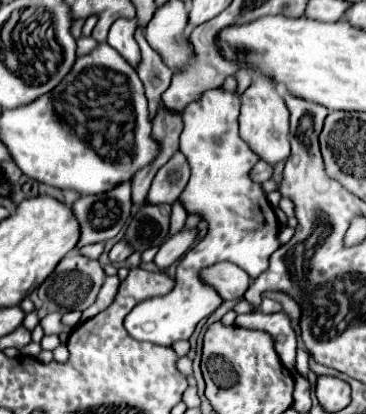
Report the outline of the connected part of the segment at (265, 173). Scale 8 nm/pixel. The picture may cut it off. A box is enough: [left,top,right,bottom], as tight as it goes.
[251,162,273,182]

